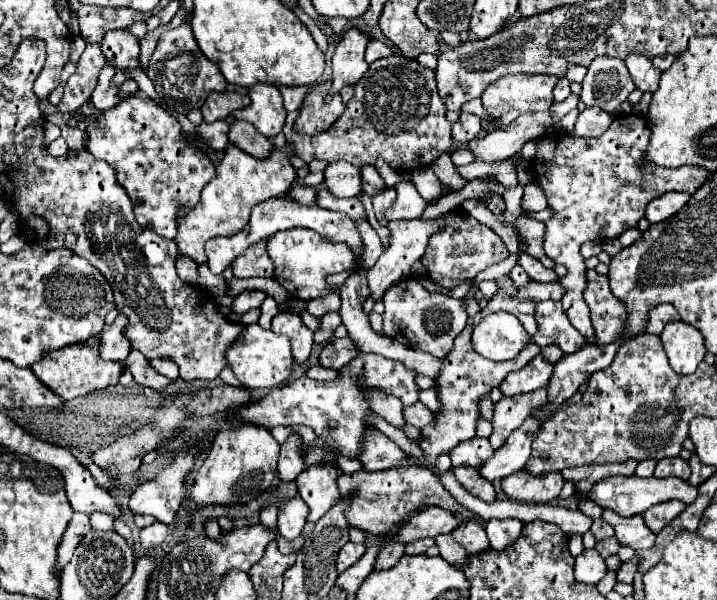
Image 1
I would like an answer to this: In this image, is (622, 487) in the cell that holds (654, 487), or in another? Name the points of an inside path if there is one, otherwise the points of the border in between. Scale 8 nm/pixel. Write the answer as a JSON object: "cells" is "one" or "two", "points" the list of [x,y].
{"cells":"one","points":[[638,486]]}

